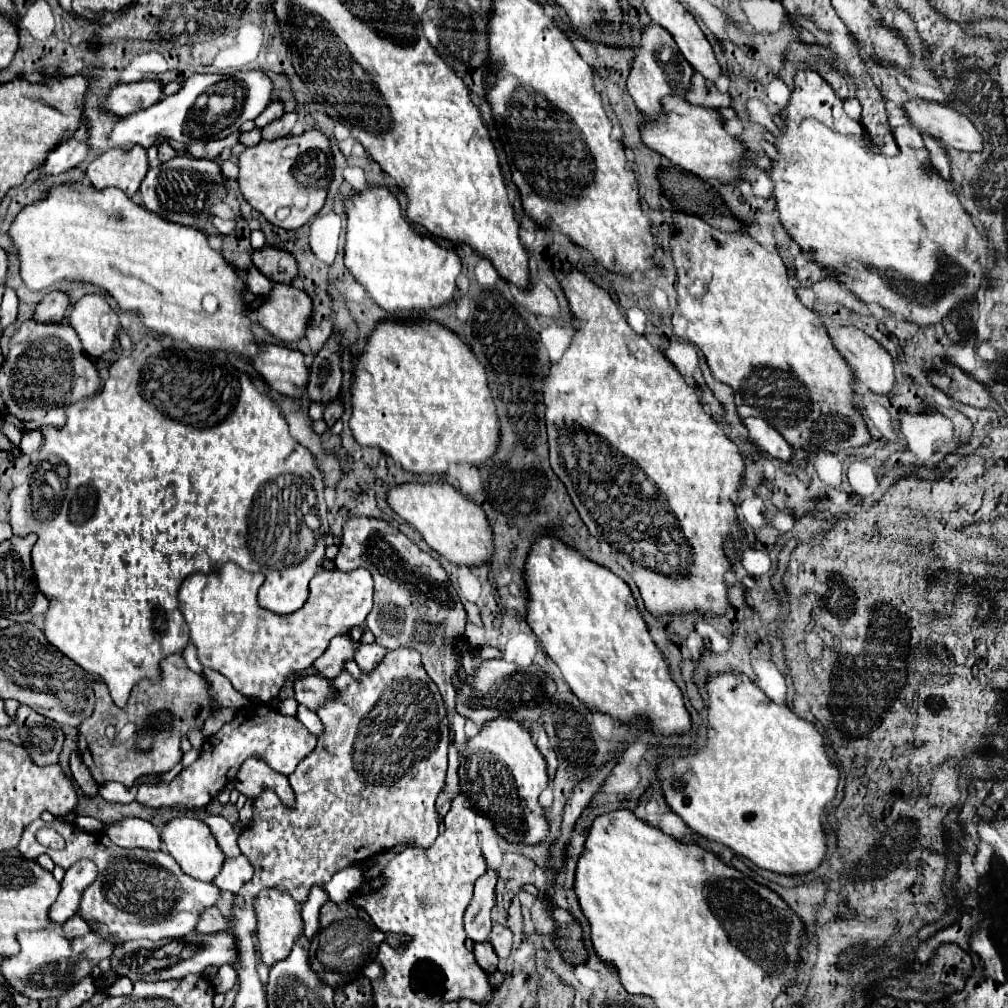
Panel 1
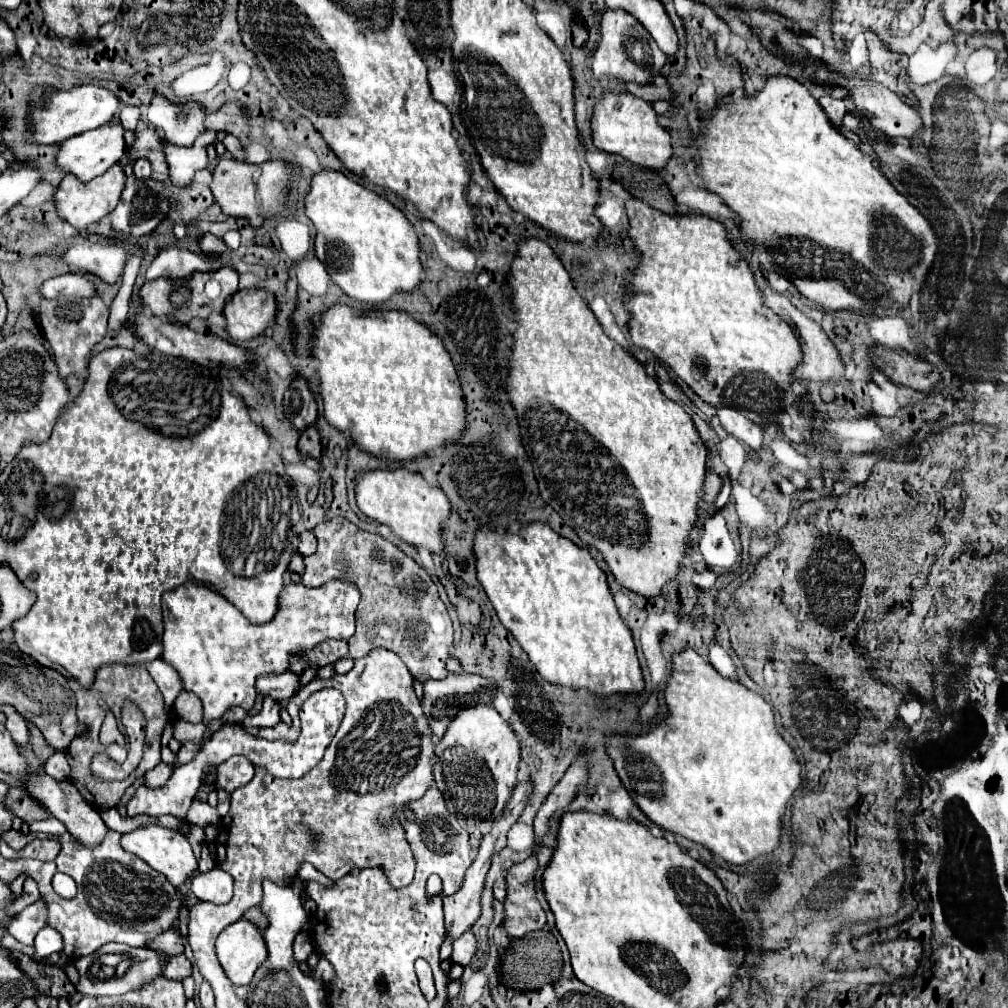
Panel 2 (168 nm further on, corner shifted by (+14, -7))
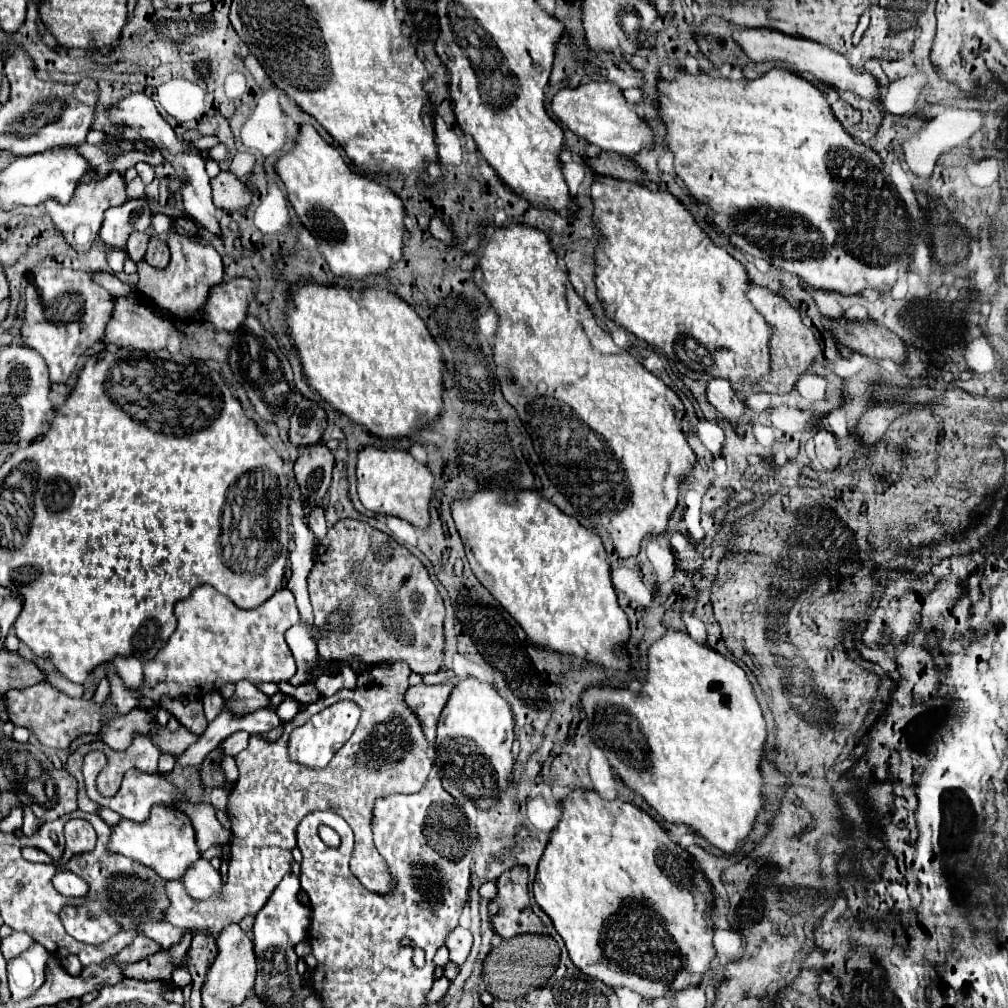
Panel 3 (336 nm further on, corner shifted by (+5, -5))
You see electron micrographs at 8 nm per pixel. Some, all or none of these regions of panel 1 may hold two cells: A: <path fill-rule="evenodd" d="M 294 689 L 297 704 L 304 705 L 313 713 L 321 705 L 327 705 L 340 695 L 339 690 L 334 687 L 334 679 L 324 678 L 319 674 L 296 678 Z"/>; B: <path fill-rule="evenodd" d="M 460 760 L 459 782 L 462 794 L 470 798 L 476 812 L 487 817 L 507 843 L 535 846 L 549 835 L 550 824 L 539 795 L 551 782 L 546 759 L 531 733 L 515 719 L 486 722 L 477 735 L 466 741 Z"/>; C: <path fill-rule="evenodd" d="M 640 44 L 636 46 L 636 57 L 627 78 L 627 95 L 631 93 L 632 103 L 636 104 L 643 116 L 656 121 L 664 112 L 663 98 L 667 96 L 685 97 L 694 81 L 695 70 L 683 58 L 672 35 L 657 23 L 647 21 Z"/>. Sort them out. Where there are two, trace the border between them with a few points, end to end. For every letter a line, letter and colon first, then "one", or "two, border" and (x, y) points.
A: one
B: one
C: one

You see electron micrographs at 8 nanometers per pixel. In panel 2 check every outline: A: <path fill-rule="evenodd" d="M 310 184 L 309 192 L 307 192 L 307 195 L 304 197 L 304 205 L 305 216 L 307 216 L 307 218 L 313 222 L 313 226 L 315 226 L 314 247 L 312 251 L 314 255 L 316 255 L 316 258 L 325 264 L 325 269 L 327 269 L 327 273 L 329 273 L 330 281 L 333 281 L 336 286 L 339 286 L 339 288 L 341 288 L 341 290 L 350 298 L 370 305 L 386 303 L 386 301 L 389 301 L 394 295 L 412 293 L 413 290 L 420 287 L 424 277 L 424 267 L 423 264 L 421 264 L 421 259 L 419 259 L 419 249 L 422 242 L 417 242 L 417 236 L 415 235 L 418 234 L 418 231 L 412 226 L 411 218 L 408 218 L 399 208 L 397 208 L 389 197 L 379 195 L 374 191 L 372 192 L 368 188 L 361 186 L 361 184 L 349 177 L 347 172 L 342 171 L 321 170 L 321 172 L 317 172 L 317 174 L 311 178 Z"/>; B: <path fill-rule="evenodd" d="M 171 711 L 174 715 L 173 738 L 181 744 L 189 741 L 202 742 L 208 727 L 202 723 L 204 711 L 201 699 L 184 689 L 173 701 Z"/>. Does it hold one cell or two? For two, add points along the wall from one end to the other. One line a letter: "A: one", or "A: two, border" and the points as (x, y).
A: one
B: two, border (174, 721), (186, 720), (201, 723)

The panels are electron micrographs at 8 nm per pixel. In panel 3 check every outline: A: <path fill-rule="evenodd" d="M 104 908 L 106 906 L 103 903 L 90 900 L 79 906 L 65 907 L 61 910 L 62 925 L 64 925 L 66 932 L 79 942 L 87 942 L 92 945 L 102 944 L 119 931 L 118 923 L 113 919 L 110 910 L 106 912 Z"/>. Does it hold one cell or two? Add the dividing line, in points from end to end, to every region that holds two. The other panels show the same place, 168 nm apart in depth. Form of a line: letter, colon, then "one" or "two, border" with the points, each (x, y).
A: one

